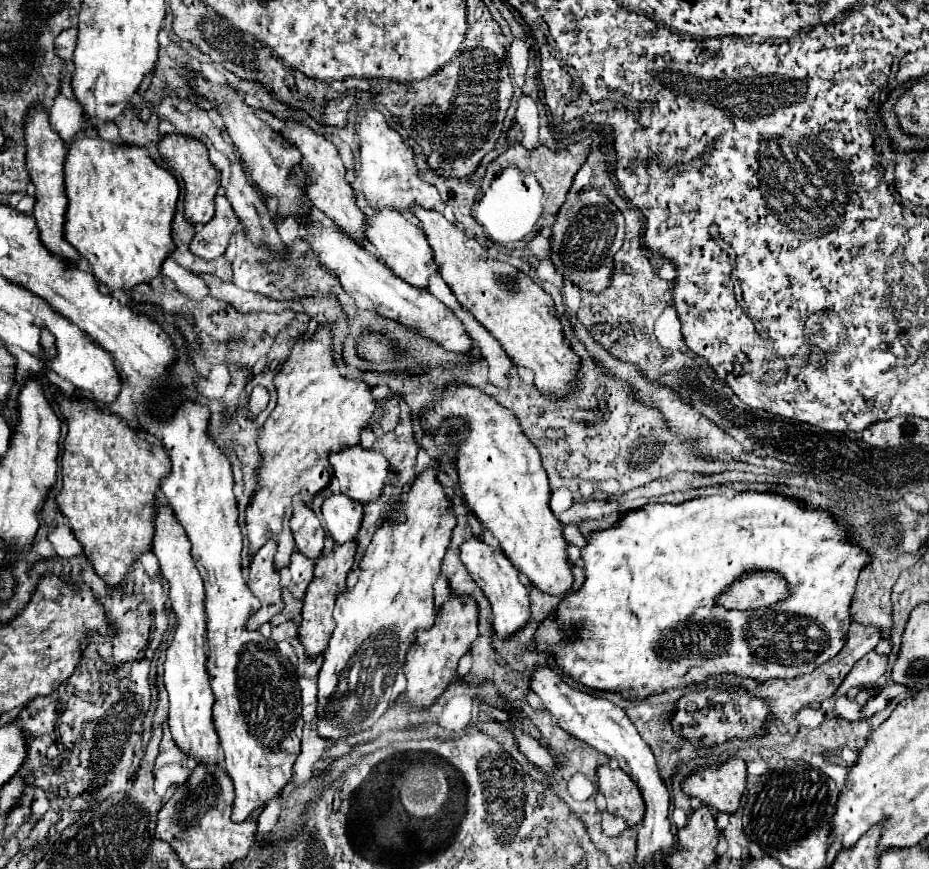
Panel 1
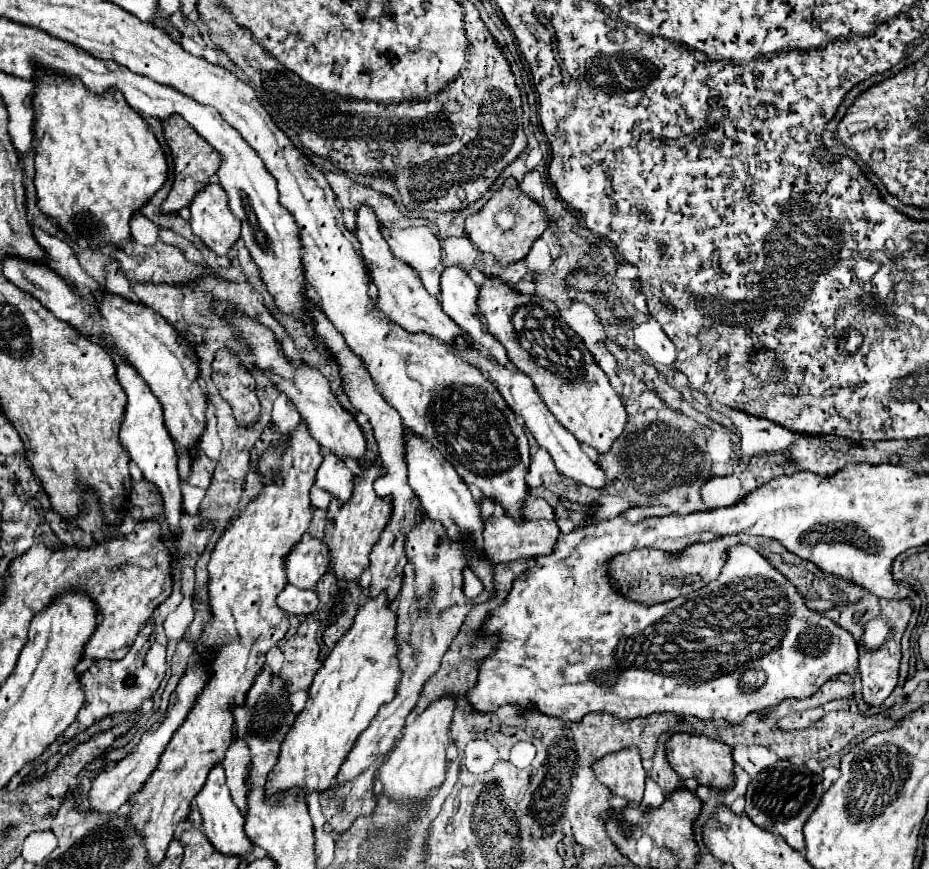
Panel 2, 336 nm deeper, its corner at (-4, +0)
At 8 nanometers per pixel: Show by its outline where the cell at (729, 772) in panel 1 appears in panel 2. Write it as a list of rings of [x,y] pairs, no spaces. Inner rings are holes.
[[[674,733],[666,741],[666,759],[670,767],[682,777],[682,779],[696,779],[702,785],[716,787],[716,789],[732,789],[734,787],[734,761],[732,751],[726,743],[704,737],[704,735],[688,735],[688,733]]]

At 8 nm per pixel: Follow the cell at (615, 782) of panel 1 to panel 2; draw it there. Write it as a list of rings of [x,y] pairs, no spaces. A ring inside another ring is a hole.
[[[636,747],[604,755],[592,765],[592,771],[600,783],[604,783],[612,793],[624,797],[628,803],[642,801],[646,771],[640,763],[640,751]]]

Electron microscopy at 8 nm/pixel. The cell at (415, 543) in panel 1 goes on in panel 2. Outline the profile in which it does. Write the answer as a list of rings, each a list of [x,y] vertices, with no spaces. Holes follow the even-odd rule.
[[[384,595],[370,599],[356,613],[354,625],[336,643],[308,689],[308,703],[286,735],[278,763],[268,773],[264,787],[266,797],[292,789],[302,789],[304,793],[330,789],[332,779],[360,733],[376,717],[378,709],[396,695],[400,665],[396,657],[398,647],[394,641],[394,625],[396,613],[390,611]]]

